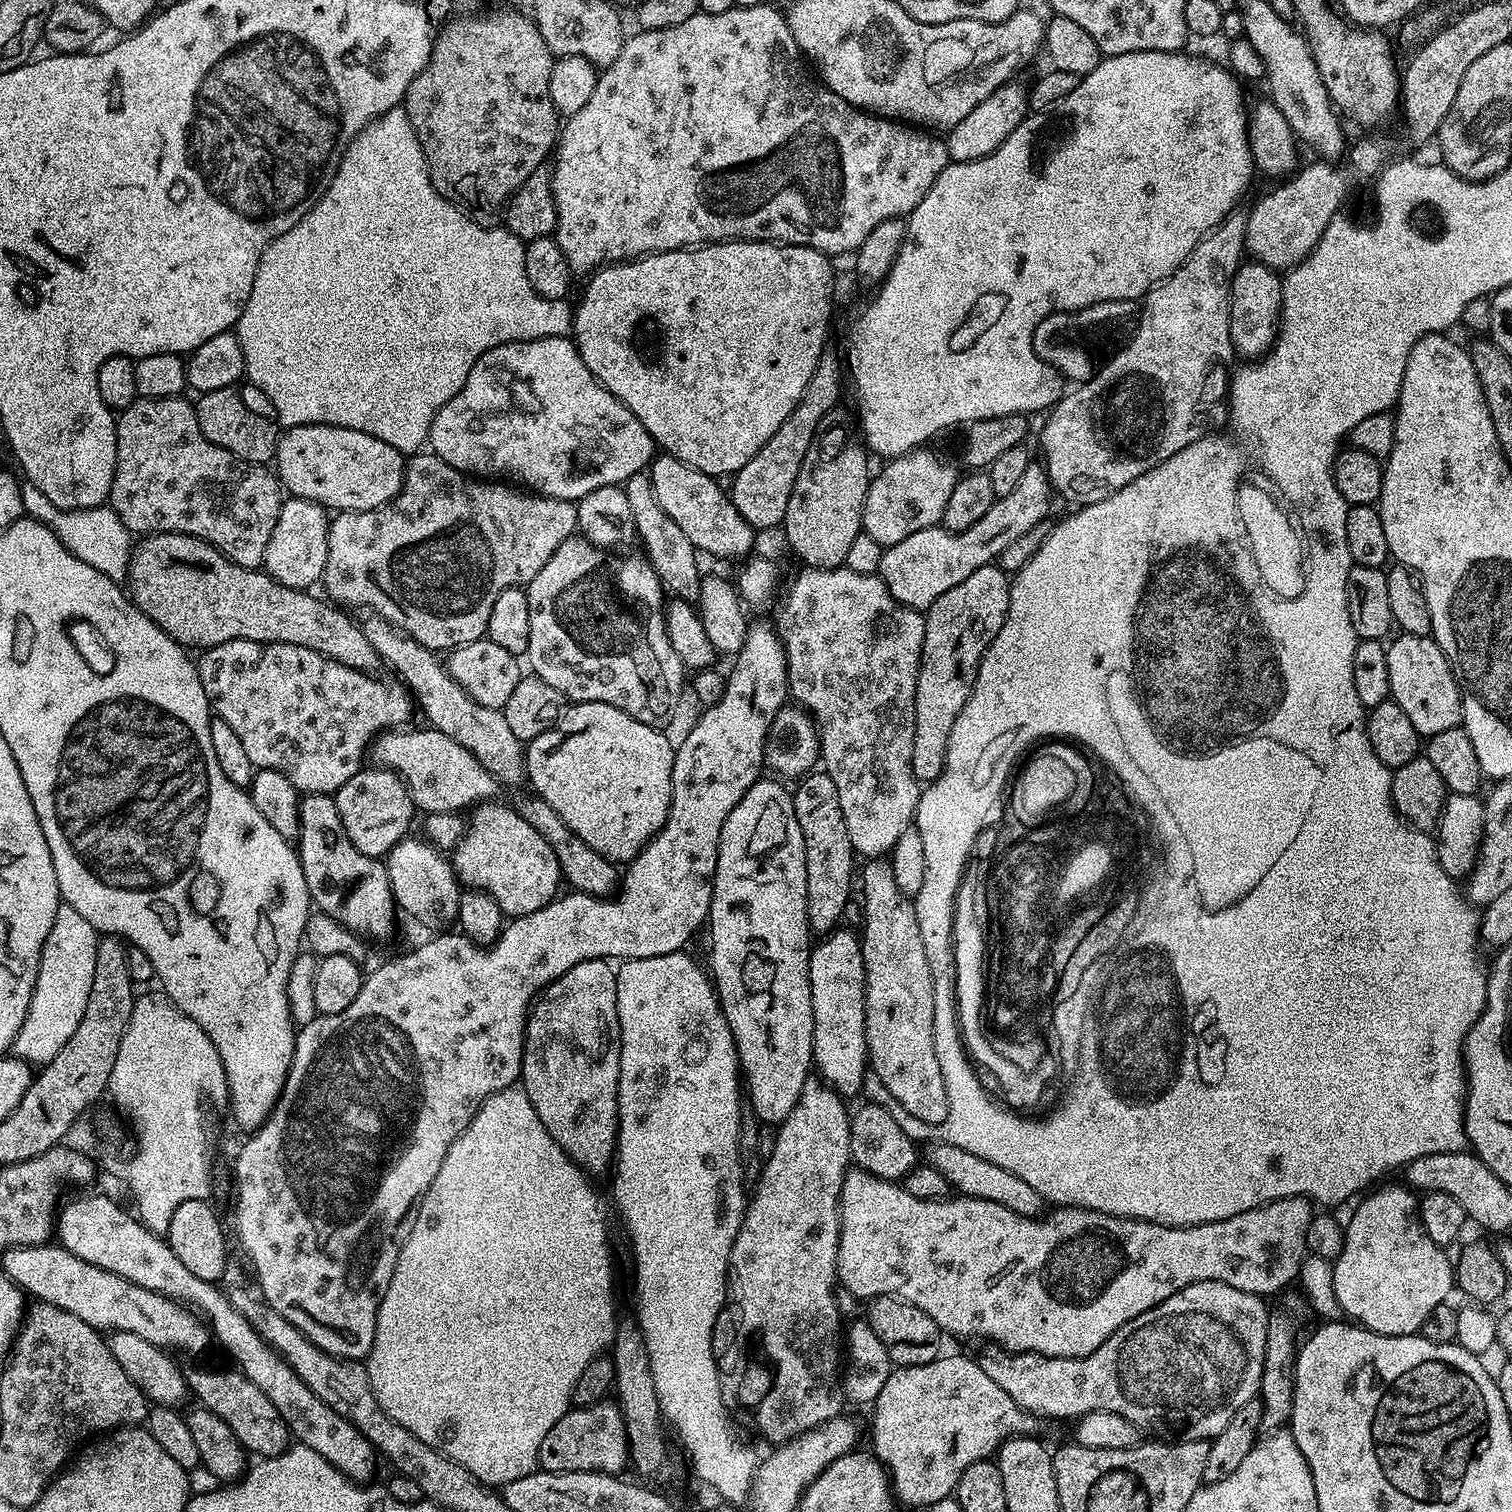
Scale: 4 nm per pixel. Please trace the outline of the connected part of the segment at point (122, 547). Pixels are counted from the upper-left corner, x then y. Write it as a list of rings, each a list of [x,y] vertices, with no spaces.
[[[21,483],[20,493],[25,513],[31,519],[47,524],[70,554],[74,554],[82,562],[86,562],[86,566],[94,566],[94,570],[106,574],[111,580],[120,582],[127,577],[128,562],[132,555],[134,540],[126,525],[122,523],[118,514],[111,507],[101,506],[63,512],[60,508],[55,508],[50,502],[50,498],[46,498],[46,494],[42,494],[42,490],[38,490],[30,483]]]

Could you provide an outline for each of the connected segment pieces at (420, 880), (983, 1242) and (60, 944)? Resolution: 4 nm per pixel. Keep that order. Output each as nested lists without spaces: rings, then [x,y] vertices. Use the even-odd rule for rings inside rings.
[[[418,836],[401,837],[385,859],[393,900],[403,910],[426,928],[440,930],[444,924],[456,920],[456,904],[459,900],[460,883],[456,879],[449,859],[431,843]]]
[[[852,1170],[844,1177],[840,1191],[840,1253],[836,1259],[836,1275],[843,1291],[855,1298],[896,1295],[910,1302],[910,1306],[918,1306],[922,1314],[930,1314],[930,1318],[934,1318],[941,1333],[969,1336],[972,1340],[992,1340],[988,1342],[1010,1352],[1030,1352],[1038,1356],[1073,1360],[1094,1354],[1094,1350],[1098,1350],[1098,1346],[1102,1346],[1102,1342],[1106,1342],[1106,1338],[1115,1334],[1126,1321],[1138,1318],[1138,1314],[1155,1308],[1166,1298],[1194,1282],[1226,1282],[1226,1286],[1234,1286],[1234,1290],[1246,1290],[1261,1298],[1269,1298],[1275,1292],[1283,1293],[1291,1285],[1288,1283],[1299,1277],[1305,1262],[1308,1252],[1306,1230],[1314,1215],[1314,1204],[1305,1197],[1291,1196],[1261,1204],[1259,1208],[1251,1208],[1242,1214],[1234,1214],[1234,1218],[1209,1224],[1191,1224],[1189,1228],[1169,1228],[1166,1224],[1151,1224],[1148,1220],[1111,1216],[1105,1212],[1092,1212],[1089,1208],[1060,1206],[1050,1212],[1039,1218],[1019,1216],[1014,1214],[1014,1210],[1006,1210],[1006,1206],[998,1202],[959,1194],[942,1200],[923,1200],[914,1198],[914,1194],[907,1192],[899,1183],[882,1180],[868,1172]]]
[[[61,902],[58,914],[54,914],[54,926],[50,926],[50,934],[46,934],[46,942],[42,946],[38,978],[30,998],[30,1010],[11,1047],[18,1059],[33,1066],[51,1064],[58,1050],[62,1050],[62,1046],[70,1042],[74,1030],[78,1030],[78,1022],[82,1022],[82,1014],[86,1014],[86,1001],[90,999],[90,982],[94,982],[94,958],[99,941],[96,928],[90,926],[90,922],[86,922],[86,918],[82,918],[82,914],[74,910],[74,906]]]

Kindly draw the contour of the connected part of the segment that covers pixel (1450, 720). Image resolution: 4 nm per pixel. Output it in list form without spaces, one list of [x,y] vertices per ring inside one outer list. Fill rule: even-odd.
[[[1409,632],[1397,635],[1397,640],[1387,645],[1386,648],[1386,670],[1390,680],[1388,695],[1398,706],[1402,706],[1403,712],[1410,718],[1414,730],[1422,738],[1442,734],[1442,730],[1459,728],[1462,724],[1460,714],[1460,687],[1456,684],[1456,675],[1452,672],[1452,664],[1442,654],[1442,650],[1436,645],[1431,636],[1415,636]]]

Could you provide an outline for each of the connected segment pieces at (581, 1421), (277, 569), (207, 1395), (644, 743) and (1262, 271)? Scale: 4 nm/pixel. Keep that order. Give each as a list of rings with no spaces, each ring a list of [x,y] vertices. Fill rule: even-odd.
[[[601,1402],[598,1404],[591,1404],[585,1408],[573,1407],[562,1418],[558,1418],[558,1422],[554,1422],[554,1430],[550,1430],[550,1434],[546,1434],[546,1438],[542,1438],[542,1446],[540,1447],[540,1462],[539,1467],[546,1472],[611,1472],[613,1474],[623,1473],[623,1468],[627,1469],[630,1464],[630,1457],[628,1454],[628,1435],[626,1434],[626,1426],[624,1419],[620,1413],[620,1405],[616,1402]]]
[[[301,496],[285,499],[280,506],[278,522],[274,522],[274,534],[266,542],[263,571],[273,576],[282,586],[311,589],[312,583],[324,575],[328,553],[329,513],[323,504],[304,500]]]
[[[212,1368],[209,1372],[199,1372],[198,1369],[187,1369],[186,1379],[188,1382],[189,1393],[193,1397],[197,1396],[199,1407],[209,1408],[238,1438],[238,1442],[253,1457],[267,1458],[277,1456],[288,1451],[290,1447],[290,1433],[282,1414],[278,1414],[274,1402],[250,1382],[238,1370],[223,1372],[220,1368]],[[253,1452],[253,1453],[252,1453]]]
[[[579,702],[569,703],[565,707],[560,721],[554,727],[542,734],[538,734],[538,738],[527,741],[527,783],[529,785],[532,783],[531,791],[535,795],[542,797],[546,802],[550,802],[550,810],[554,810],[554,814],[558,814],[558,818],[562,818],[562,822],[566,822],[566,826],[570,826],[570,830],[574,830],[574,834],[578,834],[578,838],[582,838],[582,842],[586,842],[586,846],[590,846],[590,850],[602,854],[602,858],[611,860],[617,866],[627,865],[629,860],[633,860],[660,833],[660,827],[668,821],[668,811],[672,805],[672,767],[674,766],[676,754],[674,744],[671,744],[663,736],[664,734],[661,729],[646,726],[642,722],[630,718],[630,714],[626,714],[609,704],[603,704],[602,702],[586,702],[585,704]]]
[[[1259,262],[1241,263],[1236,273],[1230,277],[1230,303],[1226,308],[1228,329],[1235,355],[1248,356],[1244,358],[1263,357],[1276,343],[1283,310],[1284,285],[1281,273]]]

